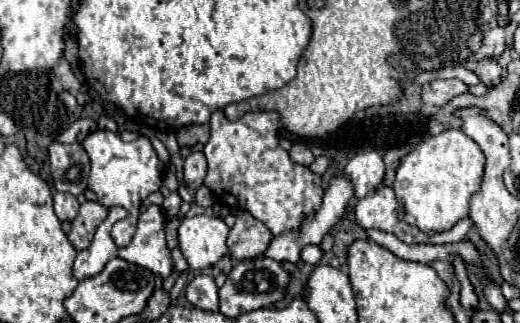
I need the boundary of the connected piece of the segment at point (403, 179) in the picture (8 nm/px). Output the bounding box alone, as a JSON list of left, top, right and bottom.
[394,129,484,231]

